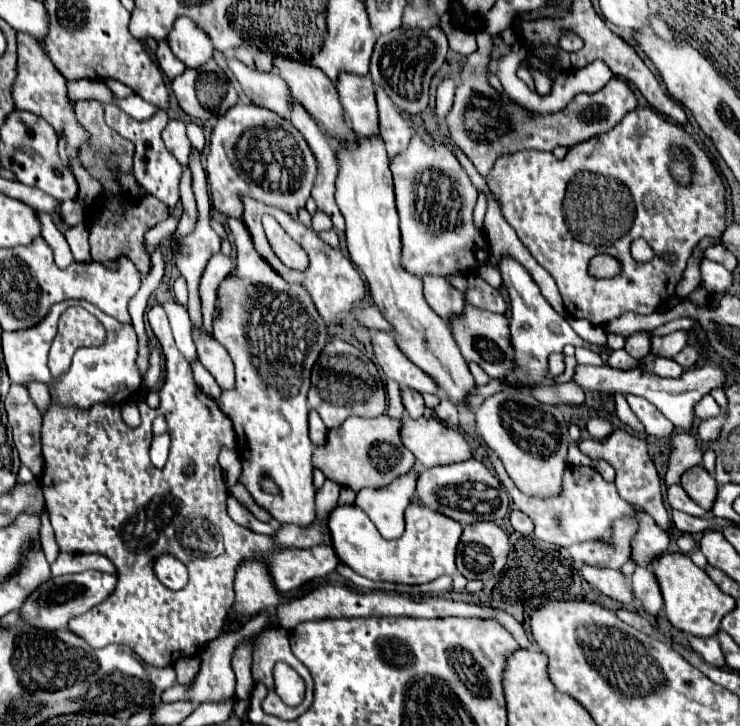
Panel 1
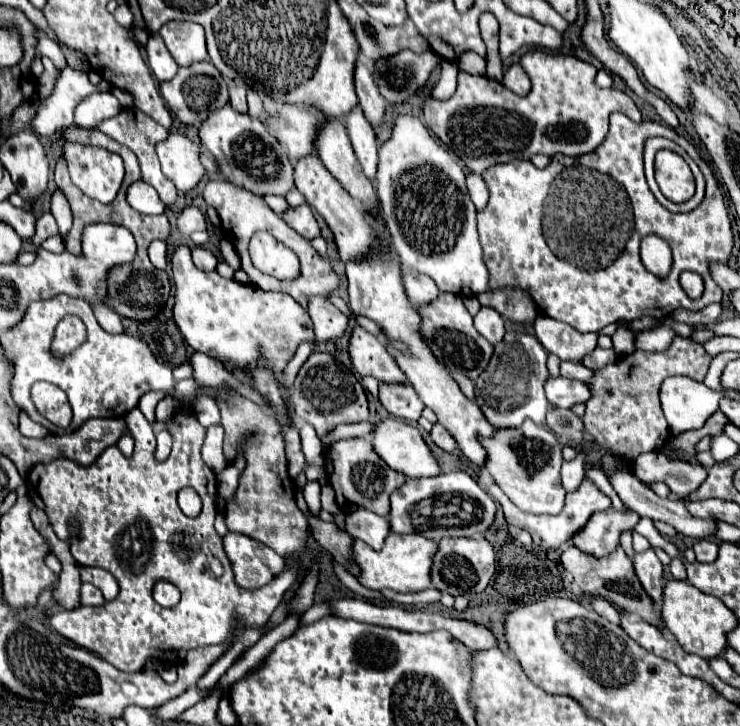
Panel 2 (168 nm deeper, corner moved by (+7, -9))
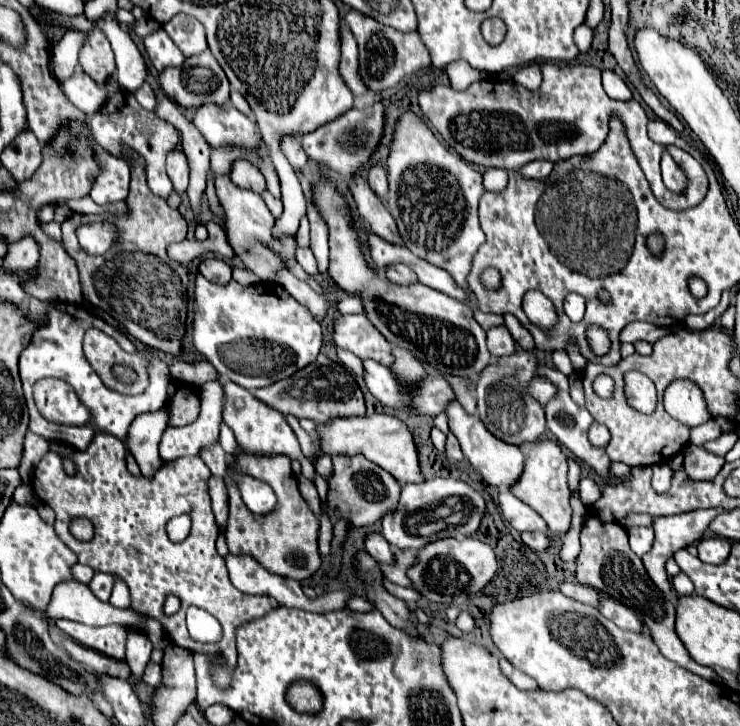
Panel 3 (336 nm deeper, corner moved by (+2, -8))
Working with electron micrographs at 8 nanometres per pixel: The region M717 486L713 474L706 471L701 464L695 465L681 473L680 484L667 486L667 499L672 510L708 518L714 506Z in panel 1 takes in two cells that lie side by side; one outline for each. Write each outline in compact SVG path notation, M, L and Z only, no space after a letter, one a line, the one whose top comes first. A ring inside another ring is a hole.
M701 464L681 473L680 485L688 493L690 499L702 509L711 512L717 494L717 482L713 474L706 471Z
M672 484L667 486L667 499L672 507L672 510L682 511L693 515L694 517L708 518L710 512L702 509L695 501L690 499L688 493L684 491L680 484Z

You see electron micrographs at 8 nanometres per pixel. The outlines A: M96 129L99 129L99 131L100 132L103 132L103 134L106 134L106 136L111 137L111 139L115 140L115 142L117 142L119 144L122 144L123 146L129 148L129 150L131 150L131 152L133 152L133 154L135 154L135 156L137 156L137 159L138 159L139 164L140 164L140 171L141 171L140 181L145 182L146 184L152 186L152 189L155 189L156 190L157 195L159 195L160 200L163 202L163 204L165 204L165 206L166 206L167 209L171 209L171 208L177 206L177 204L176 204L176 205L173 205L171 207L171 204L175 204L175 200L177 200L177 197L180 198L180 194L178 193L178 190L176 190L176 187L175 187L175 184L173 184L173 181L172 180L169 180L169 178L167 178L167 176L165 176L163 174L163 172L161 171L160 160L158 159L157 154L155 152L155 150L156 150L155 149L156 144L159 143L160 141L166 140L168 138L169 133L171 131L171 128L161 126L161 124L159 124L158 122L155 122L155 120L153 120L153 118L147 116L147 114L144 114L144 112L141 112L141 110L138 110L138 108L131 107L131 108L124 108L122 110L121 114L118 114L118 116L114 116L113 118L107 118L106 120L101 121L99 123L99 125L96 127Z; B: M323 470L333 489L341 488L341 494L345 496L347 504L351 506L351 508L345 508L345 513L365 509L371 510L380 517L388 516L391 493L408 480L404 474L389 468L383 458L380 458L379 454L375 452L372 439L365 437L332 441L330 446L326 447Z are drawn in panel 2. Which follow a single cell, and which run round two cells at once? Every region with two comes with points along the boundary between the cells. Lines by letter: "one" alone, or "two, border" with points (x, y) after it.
A: one
B: one

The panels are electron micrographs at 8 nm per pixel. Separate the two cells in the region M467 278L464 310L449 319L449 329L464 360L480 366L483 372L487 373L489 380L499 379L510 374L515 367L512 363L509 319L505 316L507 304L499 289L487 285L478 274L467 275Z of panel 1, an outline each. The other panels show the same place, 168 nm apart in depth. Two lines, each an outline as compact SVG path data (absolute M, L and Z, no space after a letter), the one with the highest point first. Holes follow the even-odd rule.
M478 274L467 275L467 278L468 287L467 293L464 294L465 302L485 311L501 315L506 314L507 304L499 293L499 289L487 285L486 281L480 278Z
M464 302L464 310L449 319L449 329L461 351L464 360L474 362L487 373L489 380L499 379L511 373L512 363L509 319L505 315L492 313Z

